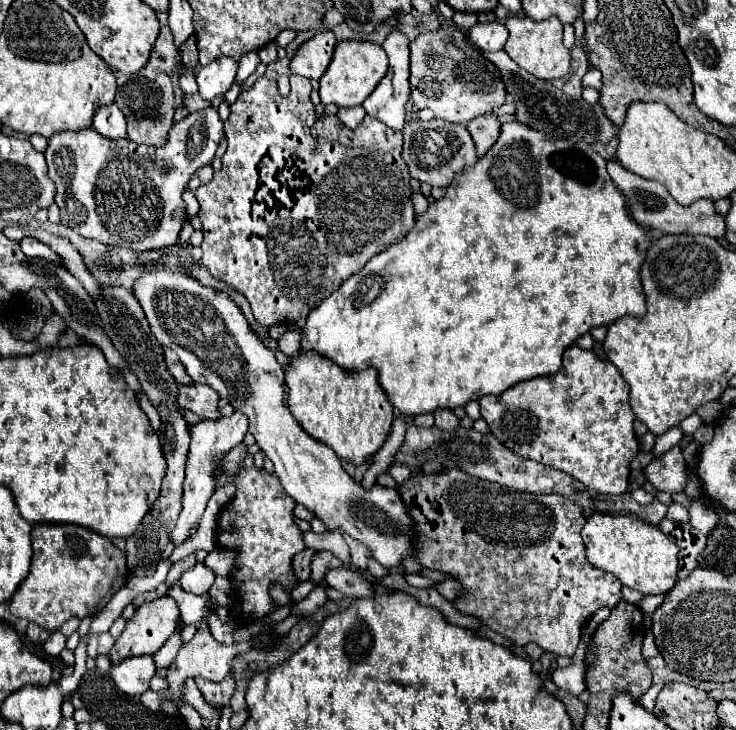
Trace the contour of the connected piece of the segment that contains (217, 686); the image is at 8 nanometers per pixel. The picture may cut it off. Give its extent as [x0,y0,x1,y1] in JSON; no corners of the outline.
[195,675,235,707]

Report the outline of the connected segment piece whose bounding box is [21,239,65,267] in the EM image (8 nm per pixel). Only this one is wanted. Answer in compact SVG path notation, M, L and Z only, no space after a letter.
M23 239L21 249L29 259L43 259L43 261L49 261L51 265L55 265L55 267L65 267L63 257L57 255L49 245L45 245L37 239Z

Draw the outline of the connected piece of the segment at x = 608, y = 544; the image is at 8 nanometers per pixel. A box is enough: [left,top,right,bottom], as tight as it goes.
[581,513,679,595]

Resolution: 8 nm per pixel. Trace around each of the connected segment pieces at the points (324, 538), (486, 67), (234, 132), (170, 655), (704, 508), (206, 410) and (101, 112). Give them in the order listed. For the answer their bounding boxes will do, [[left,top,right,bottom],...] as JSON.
[[303,531,351,565],[411,27,505,125],[195,75,415,327],[153,619,185,669],[689,499,717,533],[179,385,219,419],[93,103,127,139]]

